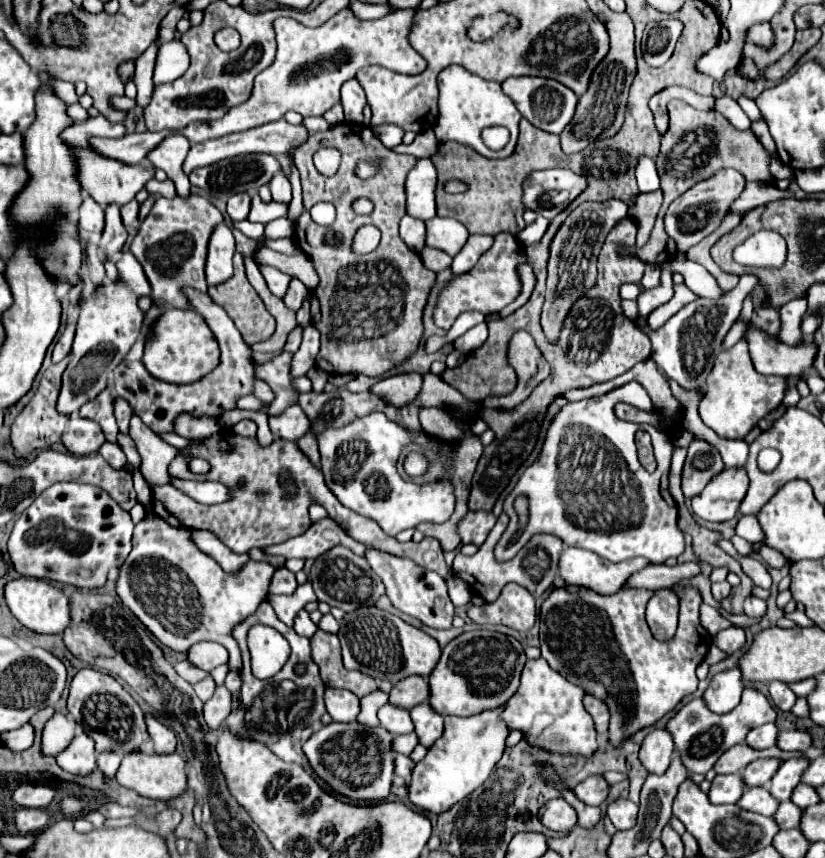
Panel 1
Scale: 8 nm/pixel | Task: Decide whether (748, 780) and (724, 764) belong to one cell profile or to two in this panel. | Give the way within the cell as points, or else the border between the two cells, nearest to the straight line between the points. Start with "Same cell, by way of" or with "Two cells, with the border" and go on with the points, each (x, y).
Two cells, with the border (741, 774), (741, 772), (752, 761), (755, 761), (759, 758), (778, 758), (781, 759), (782, 762)

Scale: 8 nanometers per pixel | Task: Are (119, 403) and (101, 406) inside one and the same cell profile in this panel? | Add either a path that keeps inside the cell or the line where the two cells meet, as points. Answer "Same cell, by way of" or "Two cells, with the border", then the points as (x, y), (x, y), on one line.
Two cells, with the border (114, 396), (113, 412), (117, 421), (117, 428), (119, 429), (120, 433)

